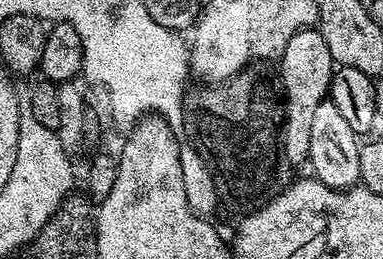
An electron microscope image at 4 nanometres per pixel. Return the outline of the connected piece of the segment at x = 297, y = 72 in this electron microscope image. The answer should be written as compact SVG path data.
M318 29L298 31L289 37L289 45L285 45L281 56L282 63L281 82L285 100L285 118L281 128L283 156L292 165L306 164L309 160L309 132L313 112L331 90L333 60L329 45L325 45L325 37L321 37Z

